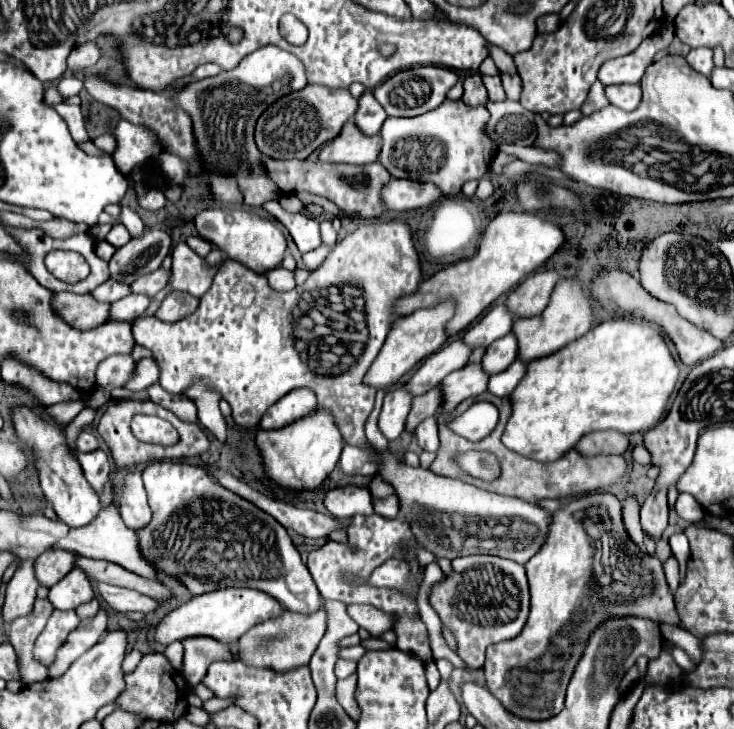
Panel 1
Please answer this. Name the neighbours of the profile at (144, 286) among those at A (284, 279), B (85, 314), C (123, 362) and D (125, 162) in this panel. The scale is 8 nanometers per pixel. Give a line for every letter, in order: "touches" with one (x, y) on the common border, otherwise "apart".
A: apart
B: apart
C: apart
D: apart

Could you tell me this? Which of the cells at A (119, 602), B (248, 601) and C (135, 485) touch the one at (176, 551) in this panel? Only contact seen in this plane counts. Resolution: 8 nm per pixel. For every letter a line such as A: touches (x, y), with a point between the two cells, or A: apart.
A: apart
B: touches (244, 587)
C: touches (147, 502)

